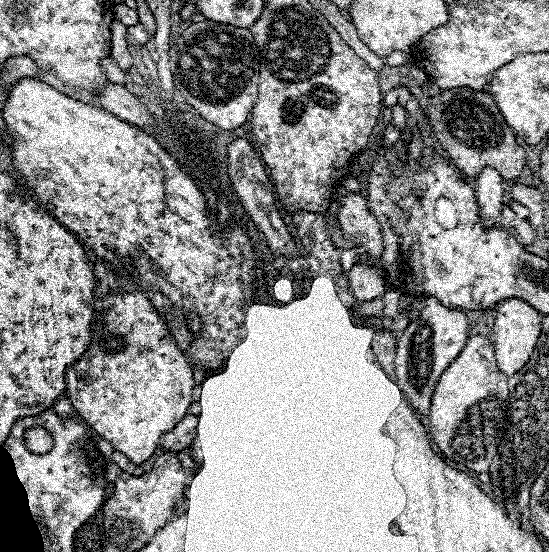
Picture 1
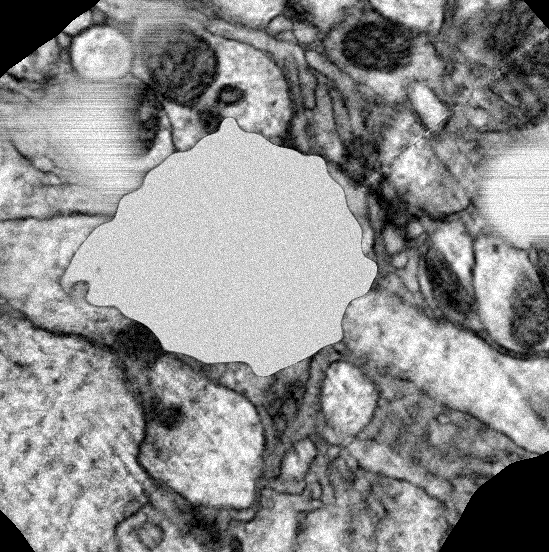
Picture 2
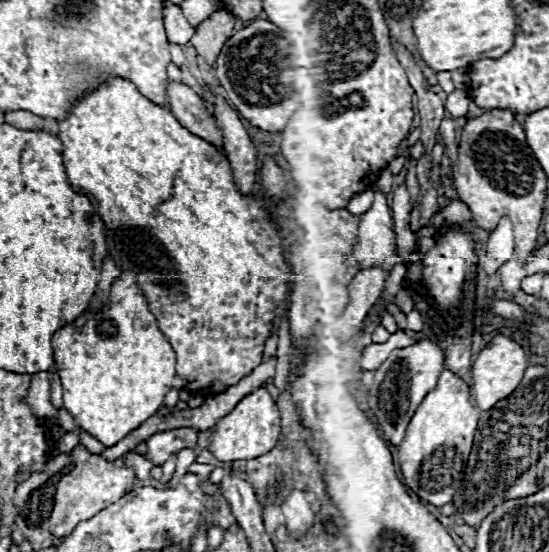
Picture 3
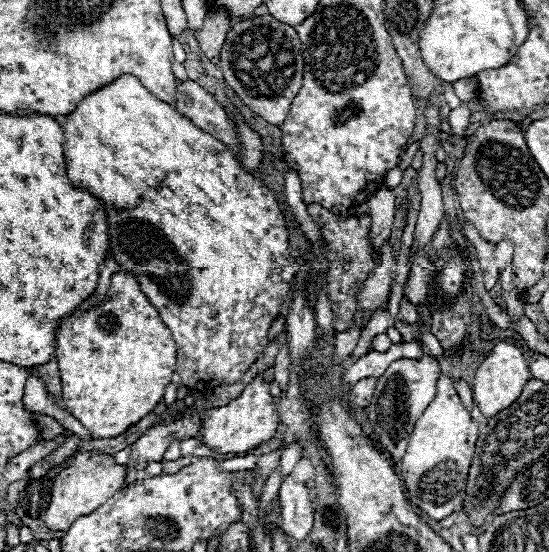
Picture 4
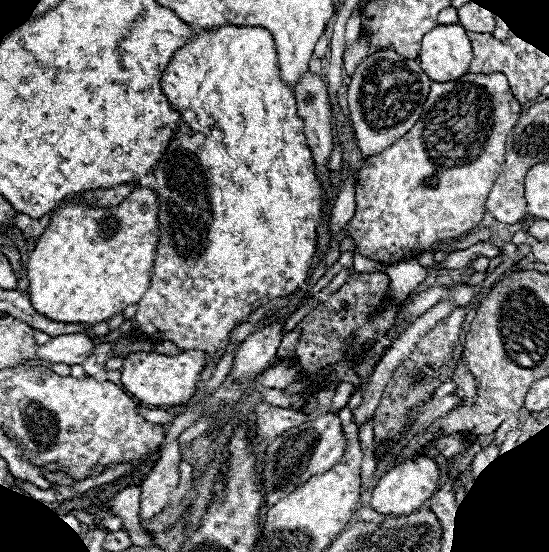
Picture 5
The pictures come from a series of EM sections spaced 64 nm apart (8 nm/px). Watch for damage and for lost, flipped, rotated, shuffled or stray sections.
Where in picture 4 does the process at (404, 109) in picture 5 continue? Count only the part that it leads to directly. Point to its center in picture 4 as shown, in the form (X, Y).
(261, 60)

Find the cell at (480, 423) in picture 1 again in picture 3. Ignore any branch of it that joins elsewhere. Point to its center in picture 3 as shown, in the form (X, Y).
(441, 436)

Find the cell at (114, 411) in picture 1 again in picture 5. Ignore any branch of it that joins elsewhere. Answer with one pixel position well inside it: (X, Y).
(90, 263)

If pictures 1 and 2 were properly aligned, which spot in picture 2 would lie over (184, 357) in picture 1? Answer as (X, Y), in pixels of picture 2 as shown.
(235, 391)

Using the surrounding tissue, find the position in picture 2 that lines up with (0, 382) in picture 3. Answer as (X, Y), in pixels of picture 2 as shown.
(129, 530)

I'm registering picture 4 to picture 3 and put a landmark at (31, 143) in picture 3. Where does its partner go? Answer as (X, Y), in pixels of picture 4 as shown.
(30, 134)

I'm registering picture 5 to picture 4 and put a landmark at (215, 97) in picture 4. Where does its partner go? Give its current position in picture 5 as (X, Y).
(326, 95)

